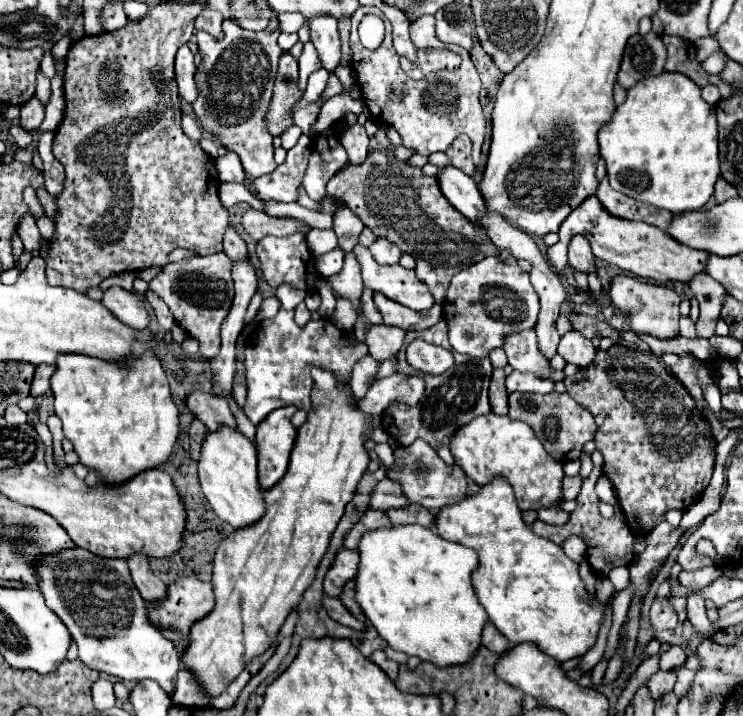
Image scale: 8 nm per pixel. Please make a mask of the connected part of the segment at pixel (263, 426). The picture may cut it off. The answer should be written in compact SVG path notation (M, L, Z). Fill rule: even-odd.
M294 406L274 410L256 426L258 482L262 490L272 488L288 468L290 450L296 438L296 428L290 422L294 412Z

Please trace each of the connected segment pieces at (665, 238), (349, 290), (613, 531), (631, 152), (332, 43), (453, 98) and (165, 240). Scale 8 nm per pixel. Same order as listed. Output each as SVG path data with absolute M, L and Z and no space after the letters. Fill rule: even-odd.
M588 196L560 224L558 244L554 244L546 250L548 262L558 270L560 276L566 266L566 246L574 234L584 234L590 240L590 246L592 246L592 252L596 258L616 264L618 268L632 272L640 278L652 278L656 282L668 282L668 280L688 282L694 274L704 272L704 262L708 258L708 252L692 250L692 248L676 242L672 236L668 236L666 232L662 232L660 228L656 228L652 224L638 222L638 220L626 220L626 218L618 218L618 216L610 214L596 196Z
M346 254L344 266L338 274L328 276L326 284L334 290L336 298L346 298L350 304L356 308L356 312L362 312L362 276L360 276L360 266L354 258L354 254Z
M594 468L592 474L582 482L582 490L580 490L580 494L576 498L576 508L574 508L574 512L570 512L570 518L568 518L566 524L552 526L552 524L546 524L542 520L536 520L532 524L532 530L536 534L540 534L540 536L544 536L544 538L548 538L552 542L556 542L556 544L562 544L568 536L574 536L574 534L580 536L584 540L584 544L586 544L586 556L588 556L590 568L594 570L596 576L606 578L612 568L616 568L616 566L628 566L632 562L632 558L634 558L634 550L632 550L632 546L634 546L634 534L628 528L628 524L624 522L624 518L614 516L610 520L604 520L600 516L600 512L598 512L598 502L600 500L598 500L596 492L594 492L594 484L596 484L596 478L600 474L602 472L598 468Z
M662 72L632 86L624 104L620 104L612 114L612 120L600 128L598 142L600 156L606 160L610 186L614 190L656 208L664 208L672 214L684 214L704 208L714 192L716 180L720 178L718 124L714 106L710 106L700 96L700 88L696 86L696 82L692 82L684 74Z
M316 14L308 18L308 26L312 44L316 46L322 66L328 72L334 72L334 68L340 64L340 38L336 18L332 18L330 14Z
M360 6L354 14L352 14L352 30L350 30L350 50L352 50L352 64L354 64L354 72L356 72L356 80L360 84L362 90L362 100L366 104L366 108L372 114L372 120L384 126L392 126L394 130L400 132L402 136L402 144L410 150L414 150L416 154L422 156L430 156L432 152L444 152L458 134L468 134L474 148L472 148L472 156L474 156L474 164L480 164L480 148L482 148L482 140L484 140L484 128L486 128L486 120L482 114L482 106L478 100L480 94L480 78L478 72L470 60L470 54L466 48L452 44L452 52L462 56L462 64L460 70L454 72L454 80L446 80L446 82L414 82L410 80L404 70L400 68L398 62L398 54L392 46L392 26L390 20L384 18L382 10L376 6ZM364 14L376 14L384 20L386 26L386 34L382 44L376 50L368 50L362 46L360 36L358 36L358 24L360 18Z
M172 4L172 6L152 6L142 22L128 22L128 26L116 30L116 32L102 32L96 36L84 36L76 42L72 42L68 56L66 56L66 74L64 74L64 98L66 98L66 112L58 126L58 132L54 132L54 156L64 164L66 168L66 182L64 192L58 196L58 216L54 220L56 232L50 240L50 254L46 260L46 276L48 284L52 286L66 286L74 288L78 292L86 292L90 286L100 284L102 278L124 272L124 270L140 270L144 266L166 266L168 252L174 248L186 248L196 254L208 256L222 250L222 236L224 226L228 226L228 212L218 200L218 174L214 168L214 160L200 148L198 142L192 142L180 128L180 98L178 98L178 86L174 78L174 56L182 44L190 40L194 34L194 20L202 12L196 4Z

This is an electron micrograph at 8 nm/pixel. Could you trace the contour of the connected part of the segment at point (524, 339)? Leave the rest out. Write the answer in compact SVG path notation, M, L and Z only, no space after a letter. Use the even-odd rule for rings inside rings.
M534 328L512 332L504 338L504 352L508 356L508 364L520 372L532 372L534 376L550 374L550 362L538 352Z

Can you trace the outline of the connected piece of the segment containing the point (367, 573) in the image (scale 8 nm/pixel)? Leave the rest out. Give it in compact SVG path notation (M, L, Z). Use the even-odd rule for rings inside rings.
M420 524L386 526L368 530L358 542L358 572L356 572L356 602L378 634L398 652L418 656L436 666L468 662L480 646L480 632L488 620L470 584L470 572L478 564L478 554L458 542L440 538L434 530Z

